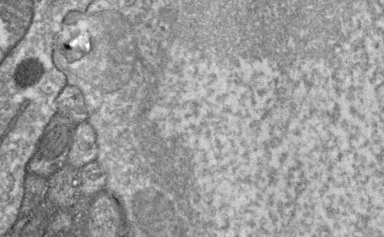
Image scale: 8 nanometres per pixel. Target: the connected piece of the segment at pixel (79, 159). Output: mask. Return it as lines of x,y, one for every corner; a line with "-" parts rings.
87,121
76,124
67,164
81,169
97,158
97,143
94,129

